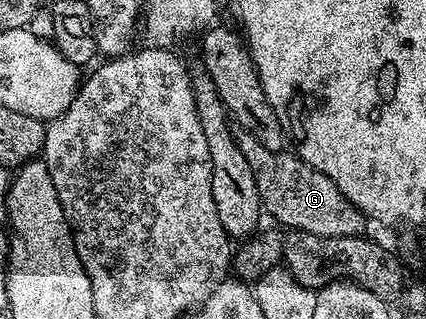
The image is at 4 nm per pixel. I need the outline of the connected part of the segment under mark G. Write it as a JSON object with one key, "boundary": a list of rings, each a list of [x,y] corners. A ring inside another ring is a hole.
{"boundary":[[[239,131],[237,137],[240,150],[244,150],[244,158],[248,158],[248,166],[252,166],[258,199],[262,201],[265,211],[270,211],[279,220],[279,225],[287,224],[290,228],[298,228],[294,230],[326,236],[329,240],[337,240],[340,236],[367,236],[385,248],[395,247],[393,234],[381,228],[386,226],[377,219],[368,219],[367,213],[361,212],[342,193],[337,182],[328,178],[328,174],[316,170],[293,151],[273,152],[268,150],[268,146],[260,146],[260,138],[252,138],[252,134]]]}

